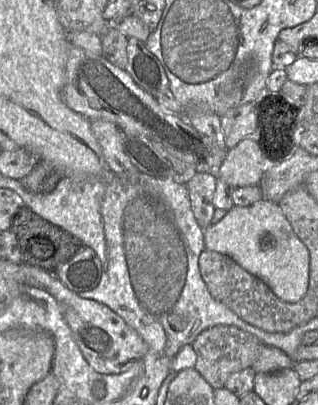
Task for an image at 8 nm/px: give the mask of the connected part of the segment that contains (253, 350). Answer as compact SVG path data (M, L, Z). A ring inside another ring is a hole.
M216 325L202 331L192 342L197 359L194 368L214 388L223 388L228 378L252 367L264 344L253 334L232 325Z

